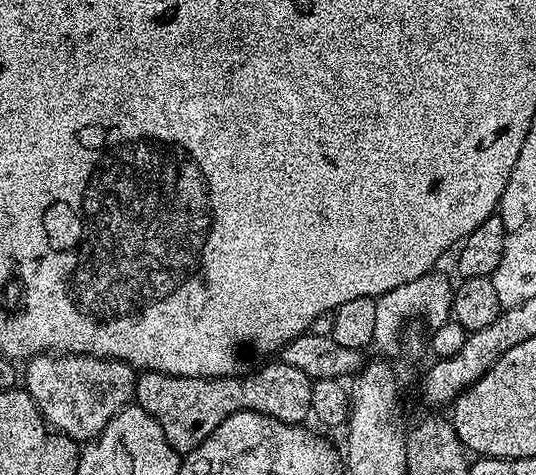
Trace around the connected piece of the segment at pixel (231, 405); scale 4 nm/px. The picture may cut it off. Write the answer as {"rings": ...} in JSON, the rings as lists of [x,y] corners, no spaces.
{"rings":[[[267,362],[264,368],[256,367],[241,376],[202,376],[201,378],[189,378],[188,376],[174,376],[173,374],[161,374],[160,372],[140,371],[135,377],[134,403],[146,410],[150,416],[165,430],[165,438],[169,446],[180,454],[193,451],[225,418],[229,418],[238,412],[256,412],[269,418],[275,418],[286,424],[303,424],[312,415],[310,404],[310,390],[312,381],[301,370],[282,362]]]}

